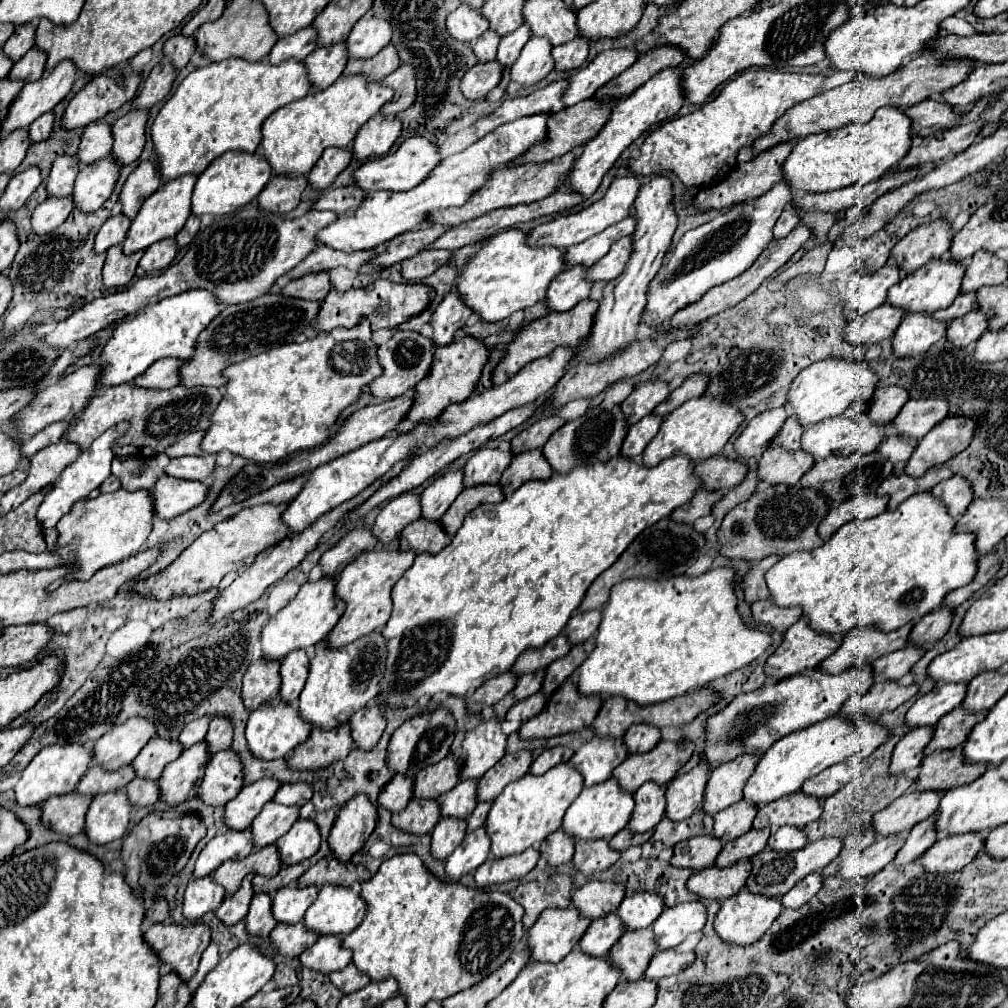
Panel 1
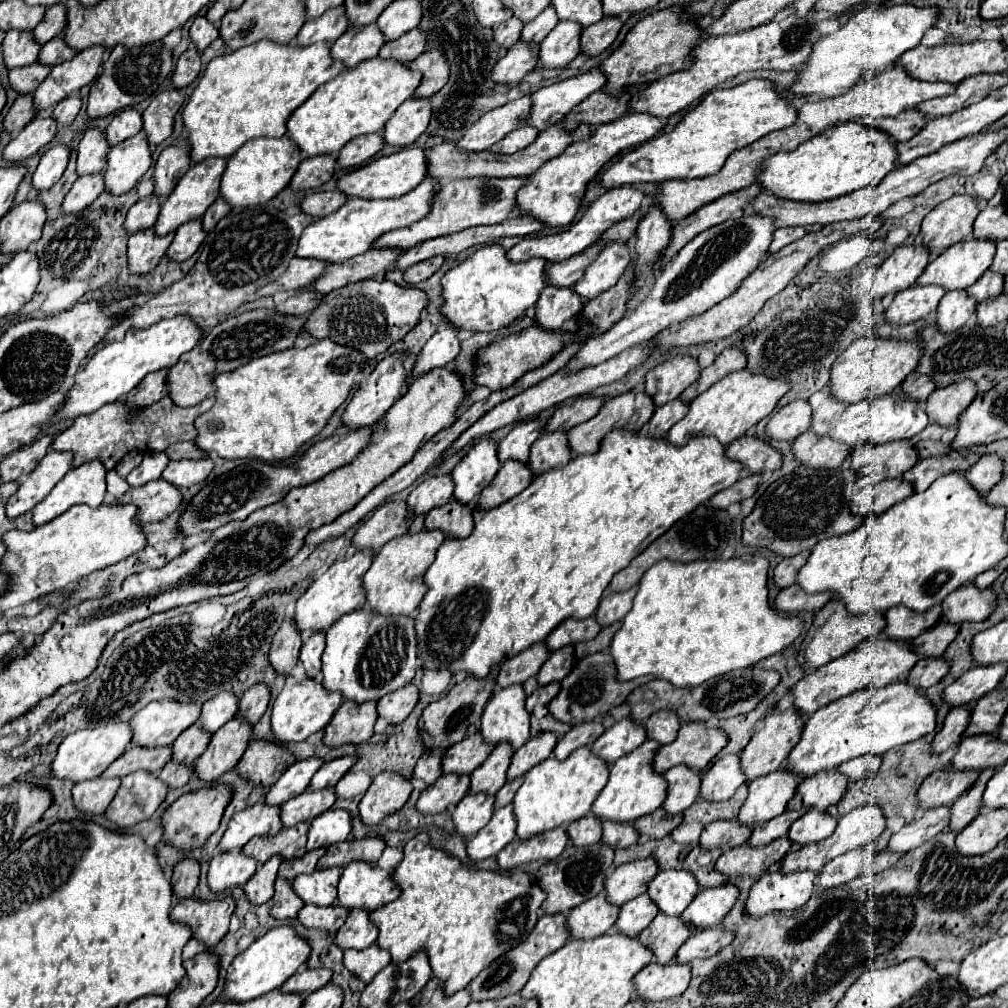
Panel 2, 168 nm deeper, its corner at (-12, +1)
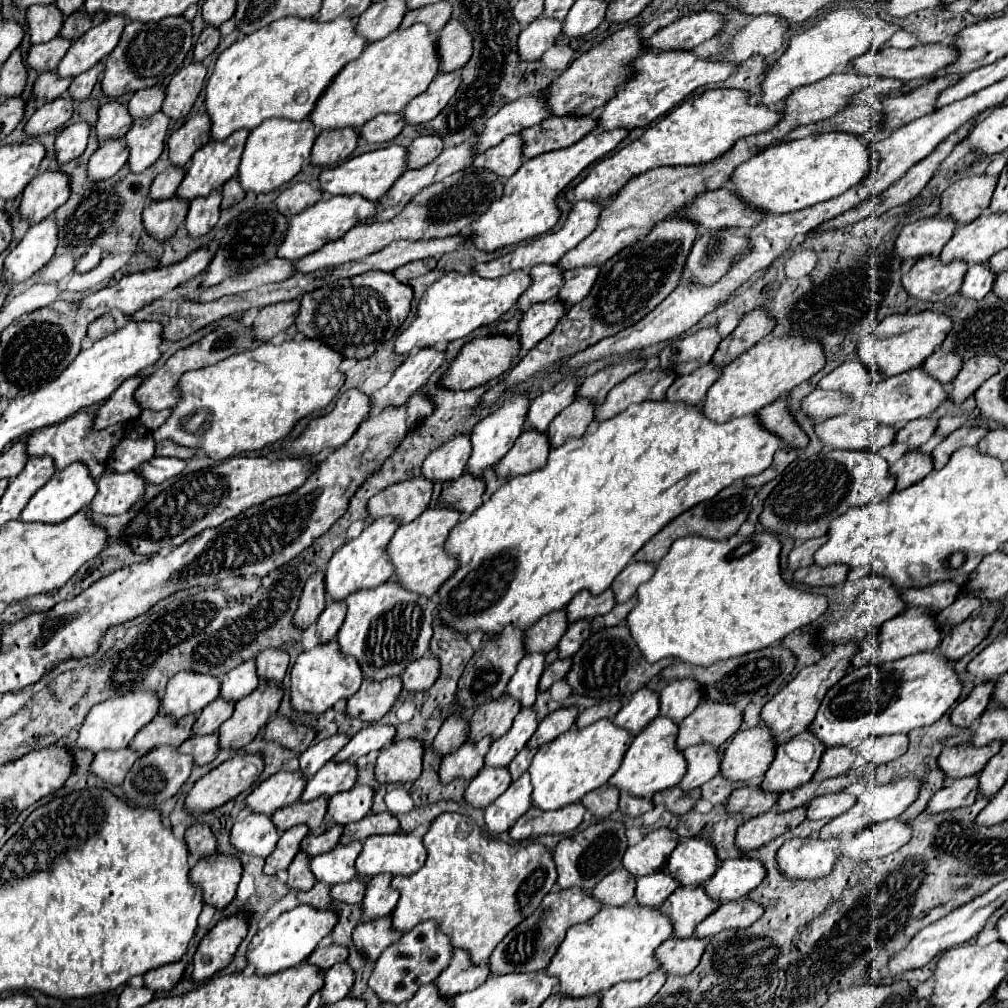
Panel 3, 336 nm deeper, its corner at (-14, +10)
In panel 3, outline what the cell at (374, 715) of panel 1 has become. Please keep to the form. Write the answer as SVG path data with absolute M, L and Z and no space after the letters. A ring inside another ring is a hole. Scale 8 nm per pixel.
M425 655L419 661L413 661L407 665L405 673L401 675L403 679L403 689L407 691L427 691L439 677L441 665L437 657Z

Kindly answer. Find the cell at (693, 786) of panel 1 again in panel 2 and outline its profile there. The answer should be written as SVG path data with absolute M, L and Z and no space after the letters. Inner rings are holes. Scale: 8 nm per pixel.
M727 754L701 774L699 798L713 800L713 802L729 800L741 784L745 784L745 776L739 768L739 756Z

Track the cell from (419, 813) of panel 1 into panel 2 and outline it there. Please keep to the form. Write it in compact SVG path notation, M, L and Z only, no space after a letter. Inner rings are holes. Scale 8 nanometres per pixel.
M447 774L441 776L433 786L421 792L417 800L419 814L441 814L447 812L451 806L457 806L461 798L467 794L469 776L455 776Z

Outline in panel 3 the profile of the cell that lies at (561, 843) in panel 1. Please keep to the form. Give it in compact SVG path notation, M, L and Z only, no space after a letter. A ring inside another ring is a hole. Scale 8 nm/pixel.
M603 785L603 789L595 789L595 793L587 793L587 797L583 797L581 803L587 809L591 809L597 819L605 819L619 805L619 791L611 785Z

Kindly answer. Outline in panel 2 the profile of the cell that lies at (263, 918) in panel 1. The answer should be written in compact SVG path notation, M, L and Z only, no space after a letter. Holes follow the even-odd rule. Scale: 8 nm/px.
M277 878L275 880L275 896L273 896L273 906L271 906L271 916L277 920L291 920L297 916L297 912L303 908L301 898L293 892L287 880Z

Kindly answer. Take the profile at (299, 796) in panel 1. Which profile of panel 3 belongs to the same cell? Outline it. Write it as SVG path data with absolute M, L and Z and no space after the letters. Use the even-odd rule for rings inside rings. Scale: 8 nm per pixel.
M369 723L341 749L341 753L337 753L337 757L333 757L333 761L349 761L349 763L357 761L359 757L363 757L371 751L379 751L385 743L393 741L395 733L397 733L397 729L393 725Z

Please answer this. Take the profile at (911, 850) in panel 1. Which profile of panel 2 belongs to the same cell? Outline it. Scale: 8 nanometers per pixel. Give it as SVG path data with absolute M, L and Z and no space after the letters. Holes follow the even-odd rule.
M987 768L979 774L977 782L973 782L973 786L969 786L969 790L965 790L957 800L955 804L949 808L951 810L951 818L949 818L949 826L947 830L951 832L959 832L963 830L975 816L977 816L977 808L979 808L979 802L981 802L981 794L985 790L985 784L987 780L993 776L995 770Z

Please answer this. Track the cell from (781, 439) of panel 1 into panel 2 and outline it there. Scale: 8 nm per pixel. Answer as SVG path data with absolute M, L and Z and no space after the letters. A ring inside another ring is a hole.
M819 390L817 394L813 394L809 398L809 404L813 408L813 416L811 416L811 432L815 432L817 436L827 436L829 434L829 426L831 422L845 410L845 404L841 402L833 402L833 398L829 398L827 390Z

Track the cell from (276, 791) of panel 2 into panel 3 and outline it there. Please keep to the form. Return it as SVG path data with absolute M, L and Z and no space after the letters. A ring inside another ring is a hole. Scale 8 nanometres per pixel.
M333 735L329 739L323 739L315 745L311 745L305 753L299 757L299 769L305 773L305 777L313 777L327 761L331 761L349 741L347 735Z

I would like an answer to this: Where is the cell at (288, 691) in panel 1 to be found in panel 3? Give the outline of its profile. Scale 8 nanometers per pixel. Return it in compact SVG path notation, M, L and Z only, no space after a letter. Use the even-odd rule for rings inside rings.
M327 601L325 611L317 619L319 643L327 643L327 641L331 641L337 635L345 613L347 613L345 601Z

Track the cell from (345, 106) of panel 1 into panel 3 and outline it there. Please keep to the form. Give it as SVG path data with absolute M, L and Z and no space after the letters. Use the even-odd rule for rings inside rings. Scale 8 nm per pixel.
M415 23L409 29L397 29L391 35L367 45L359 59L343 67L343 71L317 101L309 119L319 131L337 127L361 129L379 113L403 111L411 99L429 87L437 73L437 35L431 33L423 23Z

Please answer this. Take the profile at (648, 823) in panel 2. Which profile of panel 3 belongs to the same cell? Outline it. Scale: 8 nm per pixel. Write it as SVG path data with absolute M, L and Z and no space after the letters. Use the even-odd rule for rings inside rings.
M673 787L673 789L665 789L663 793L655 793L655 803L661 801L675 815L685 815L689 809L695 807L699 799L701 799L701 789L683 793L679 787Z

